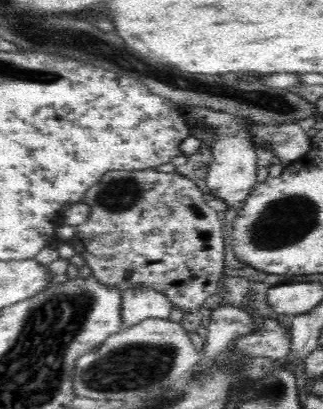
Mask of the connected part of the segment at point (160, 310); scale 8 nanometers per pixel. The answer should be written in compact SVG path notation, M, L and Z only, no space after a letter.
M129 288L122 292L122 329L135 326L145 318L169 318L173 303L156 290Z

